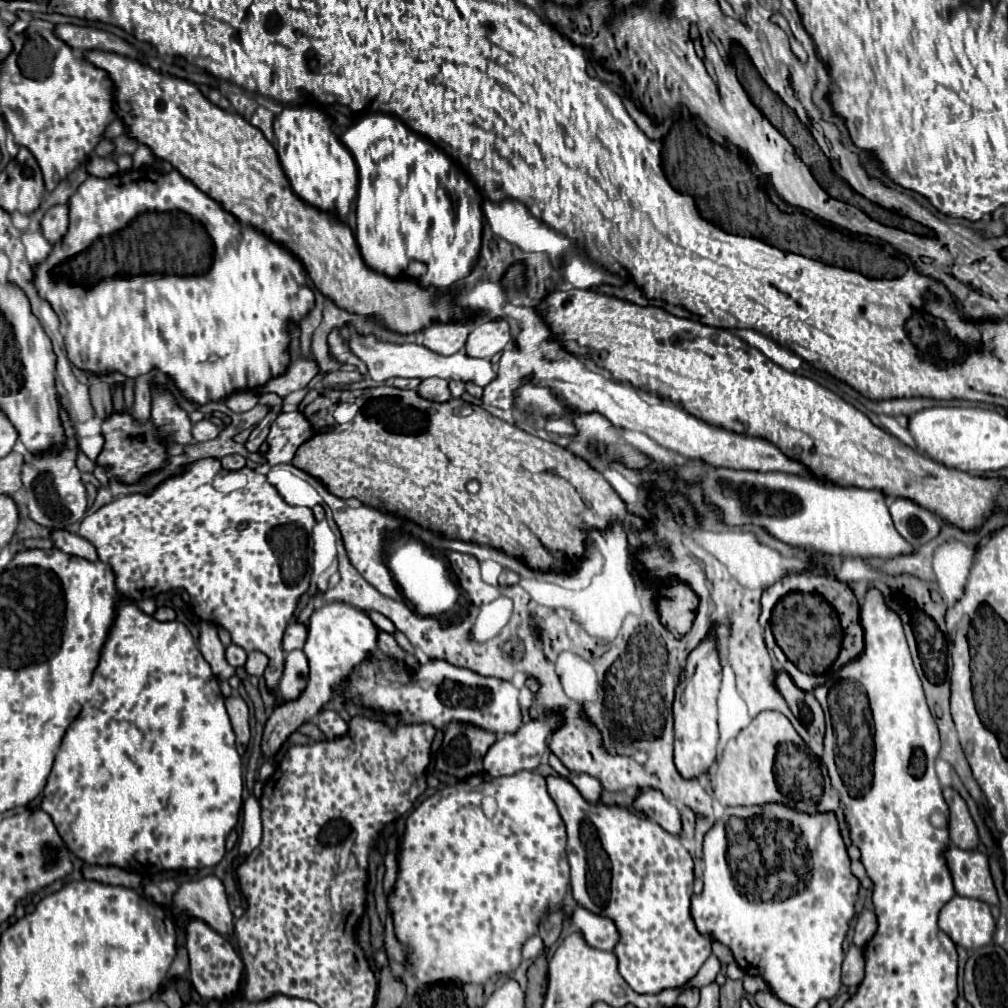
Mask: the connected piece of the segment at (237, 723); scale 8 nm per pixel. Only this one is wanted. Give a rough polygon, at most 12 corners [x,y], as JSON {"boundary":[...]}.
{"boundary":[[240,696],[226,698],[226,710],[240,748],[250,740],[248,706]]}

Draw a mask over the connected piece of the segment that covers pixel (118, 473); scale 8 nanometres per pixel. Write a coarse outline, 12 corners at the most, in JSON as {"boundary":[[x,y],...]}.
{"boundary":[[112,414],[98,464],[136,482],[166,464],[152,422]]}

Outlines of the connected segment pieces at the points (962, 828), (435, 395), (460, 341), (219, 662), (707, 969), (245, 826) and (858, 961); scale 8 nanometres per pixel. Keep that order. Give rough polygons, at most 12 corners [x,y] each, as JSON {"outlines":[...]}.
{"outlines":[[[946,786],[950,806],[950,842],[974,850],[978,830],[964,798]],[[442,378],[422,380],[418,394],[430,402],[452,400]],[[434,322],[424,346],[442,356],[466,346],[472,322]],[[200,624],[200,652],[212,672],[232,678],[216,626]],[[712,956],[700,968],[696,980],[688,984],[700,986],[712,984],[722,968],[720,960]],[[250,796],[242,806],[238,850],[248,856],[262,842],[260,804]],[[850,946],[842,962],[842,984],[856,993],[864,978],[862,948]]]}

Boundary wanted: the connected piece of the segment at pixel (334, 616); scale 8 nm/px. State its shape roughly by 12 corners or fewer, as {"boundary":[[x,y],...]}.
{"boundary":[[346,602],[314,610],[300,700],[268,718],[264,758],[310,722],[362,662],[380,630]]}

